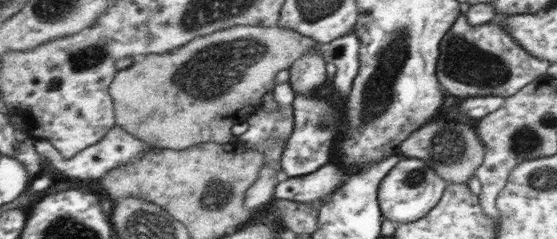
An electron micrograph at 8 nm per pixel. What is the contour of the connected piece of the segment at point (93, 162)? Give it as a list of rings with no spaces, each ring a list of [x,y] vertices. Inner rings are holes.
[[[121,126],[113,127],[103,138],[95,145],[88,146],[87,149],[80,150],[80,152],[72,158],[64,158],[54,147],[52,143],[44,140],[36,140],[36,151],[39,156],[43,156],[50,160],[53,168],[59,172],[63,172],[69,178],[79,178],[79,180],[93,180],[93,178],[101,178],[114,169],[122,168],[123,166],[135,165],[136,162],[143,160],[155,148],[150,146],[149,142],[145,142],[133,135],[131,132],[125,130]]]

